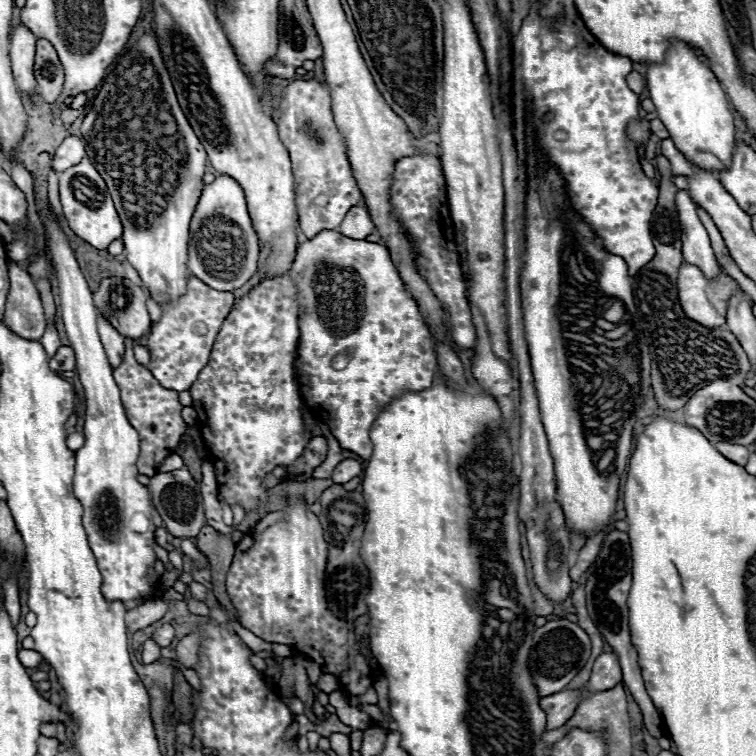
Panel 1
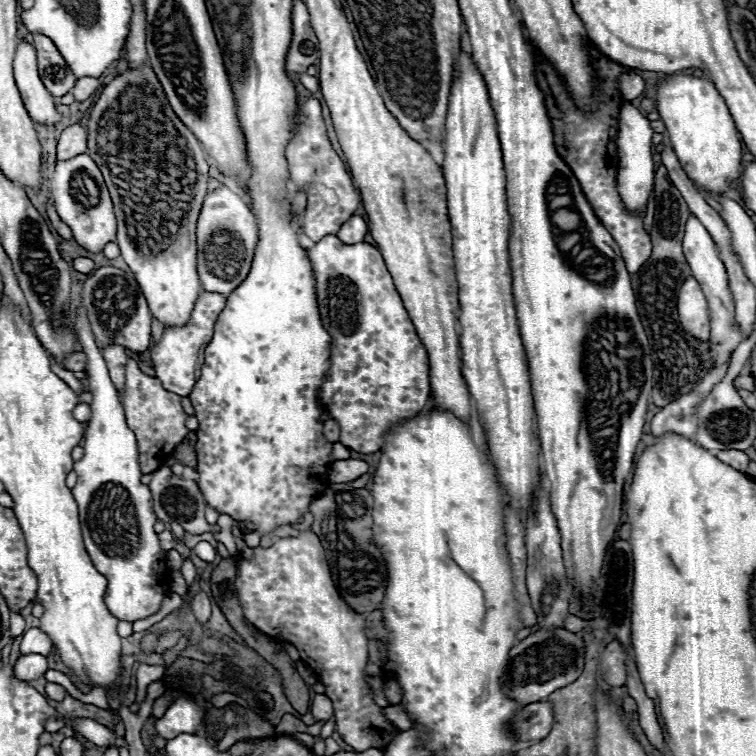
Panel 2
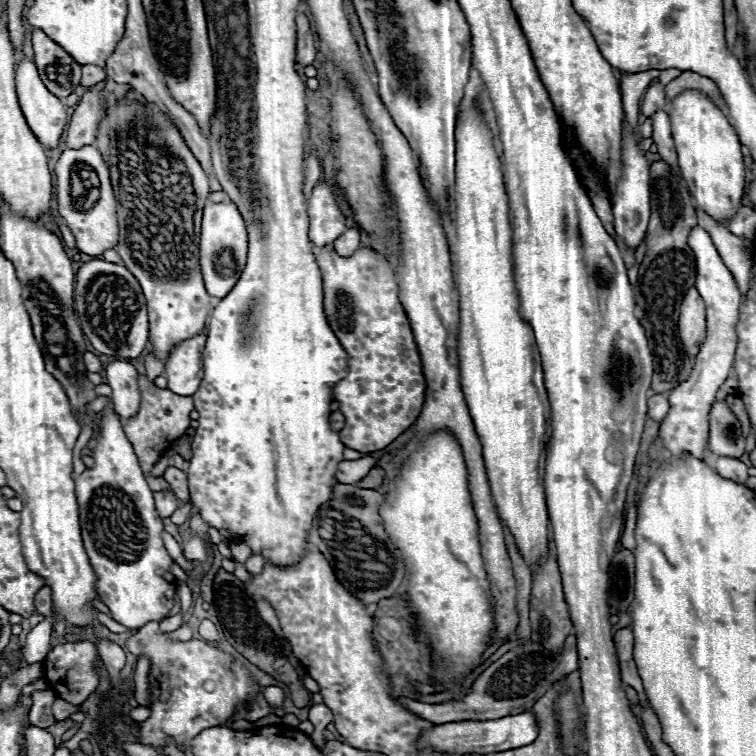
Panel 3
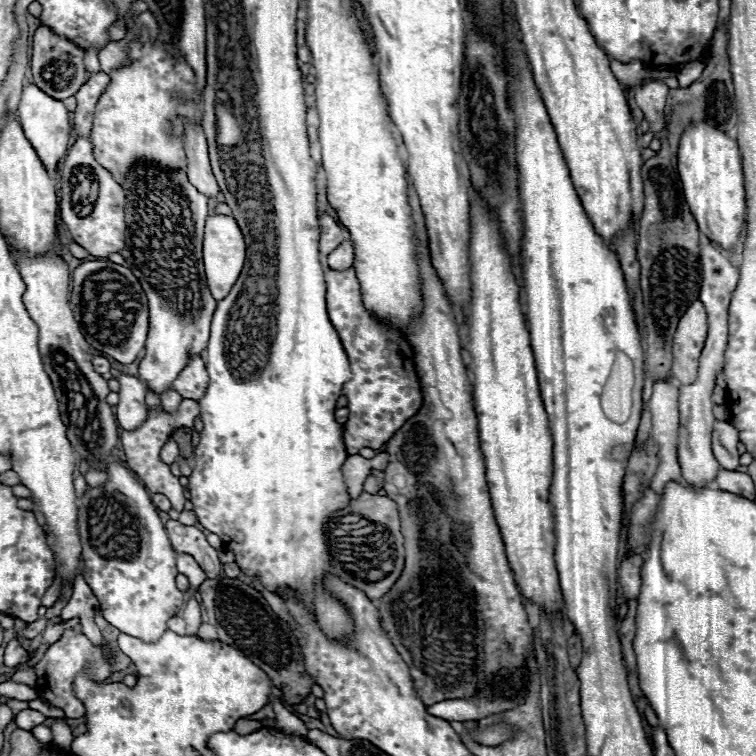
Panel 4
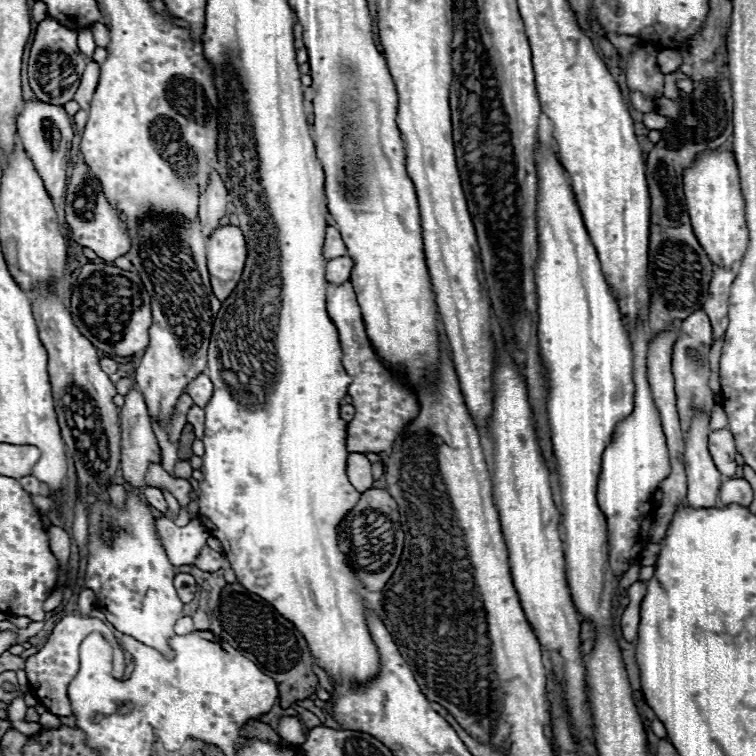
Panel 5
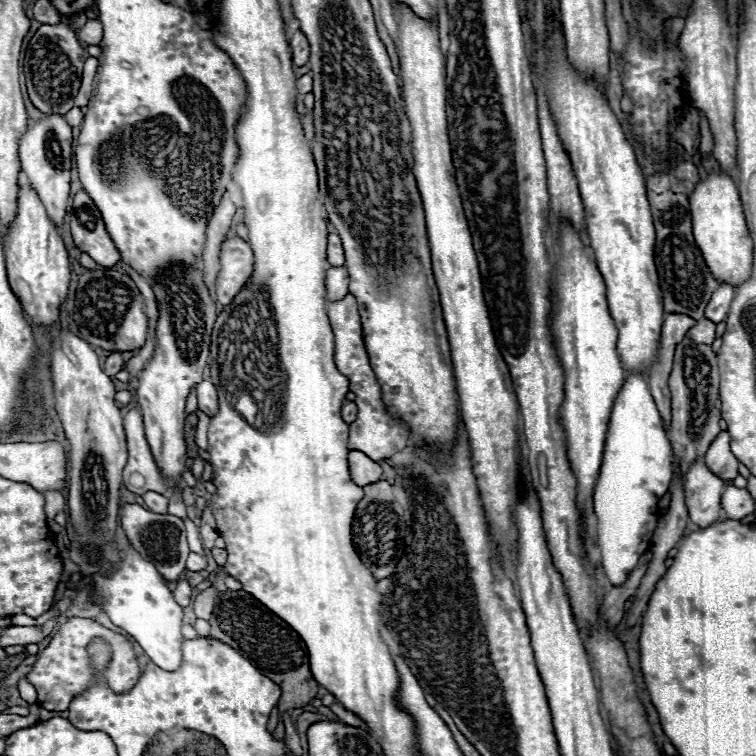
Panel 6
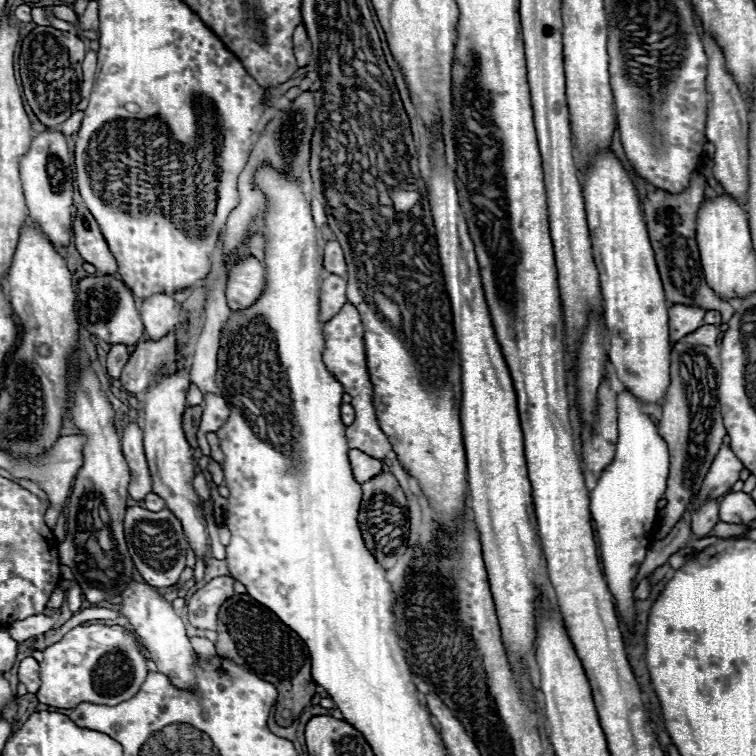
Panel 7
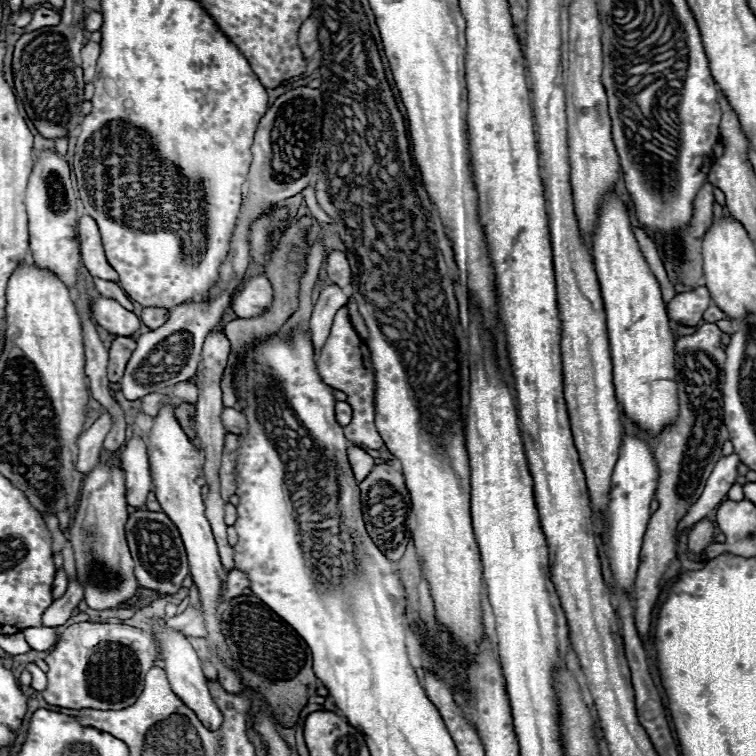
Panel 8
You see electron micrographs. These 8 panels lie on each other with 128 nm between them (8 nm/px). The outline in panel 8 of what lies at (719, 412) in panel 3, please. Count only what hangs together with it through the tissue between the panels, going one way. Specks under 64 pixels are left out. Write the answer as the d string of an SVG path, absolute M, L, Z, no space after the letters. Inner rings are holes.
M736 454L730 456L722 456L714 468L714 472L710 474L706 488L702 492L702 496L698 498L696 504L690 506L690 510L686 512L686 516L680 520L678 524L678 532L682 534L686 528L694 526L700 518L708 516L728 494L728 490L732 488L732 484L736 482L738 476L738 464L740 458Z

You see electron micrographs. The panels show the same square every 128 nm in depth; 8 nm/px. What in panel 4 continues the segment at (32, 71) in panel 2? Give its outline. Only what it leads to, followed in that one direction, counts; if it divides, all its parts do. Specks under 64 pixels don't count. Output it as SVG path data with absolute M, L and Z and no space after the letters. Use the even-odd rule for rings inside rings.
M28 82L22 88L22 98L18 104L18 118L20 118L26 138L32 142L32 146L38 152L40 160L44 162L46 170L52 174L68 150L68 134L70 134L68 110L64 108L64 104L60 100L54 100L52 96L44 94L34 82Z

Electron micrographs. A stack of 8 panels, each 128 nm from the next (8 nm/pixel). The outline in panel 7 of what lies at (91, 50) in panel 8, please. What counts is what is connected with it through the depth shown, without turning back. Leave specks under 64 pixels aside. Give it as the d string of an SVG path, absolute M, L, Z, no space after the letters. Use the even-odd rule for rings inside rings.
M86 52L86 58L82 62L82 70L84 70L84 82L82 82L82 98L90 96L92 84L94 84L94 74L96 74L96 52Z

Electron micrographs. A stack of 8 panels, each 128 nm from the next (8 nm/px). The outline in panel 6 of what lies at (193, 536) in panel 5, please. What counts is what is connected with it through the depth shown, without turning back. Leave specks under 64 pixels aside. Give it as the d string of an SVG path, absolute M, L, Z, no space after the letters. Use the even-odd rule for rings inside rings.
M122 504L120 520L128 540L136 546L136 550L140 550L140 554L156 562L156 568L160 570L160 574L164 574L164 580L166 582L178 580L178 576L186 570L186 558L188 558L188 542L182 520L170 514L154 514L138 504Z

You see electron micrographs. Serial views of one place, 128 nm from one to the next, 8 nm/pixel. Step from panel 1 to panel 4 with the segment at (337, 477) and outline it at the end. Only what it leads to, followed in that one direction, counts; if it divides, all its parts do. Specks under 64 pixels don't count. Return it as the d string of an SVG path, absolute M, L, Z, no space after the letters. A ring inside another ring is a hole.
M360 454L348 456L344 466L342 466L342 474L344 474L344 482L348 486L348 494L352 498L356 498L356 494L362 494L362 484L368 478L370 470L384 470L384 466L388 464L388 454L376 454L374 458L362 458Z

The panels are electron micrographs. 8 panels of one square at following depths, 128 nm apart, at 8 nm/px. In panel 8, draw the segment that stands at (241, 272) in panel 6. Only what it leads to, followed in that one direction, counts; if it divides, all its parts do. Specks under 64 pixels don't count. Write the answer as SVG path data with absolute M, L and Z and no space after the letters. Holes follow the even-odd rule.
M256 274L242 282L232 296L232 310L238 318L254 318L272 304L272 288L266 276Z

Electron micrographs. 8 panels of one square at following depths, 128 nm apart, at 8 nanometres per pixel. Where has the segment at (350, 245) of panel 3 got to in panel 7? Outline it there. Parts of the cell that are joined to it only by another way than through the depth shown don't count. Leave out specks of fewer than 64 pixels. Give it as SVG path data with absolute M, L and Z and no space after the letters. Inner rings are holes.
M328 274L320 288L320 320L326 322L346 304L346 278L338 274Z

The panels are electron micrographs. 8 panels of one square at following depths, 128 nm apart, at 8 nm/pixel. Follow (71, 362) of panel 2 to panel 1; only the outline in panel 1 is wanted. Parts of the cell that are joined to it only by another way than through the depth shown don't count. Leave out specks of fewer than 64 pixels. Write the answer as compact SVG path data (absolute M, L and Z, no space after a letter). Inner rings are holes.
M60 346L58 352L54 354L54 358L50 360L50 368L54 372L58 372L58 370L74 370L74 366L76 366L74 352L68 346Z

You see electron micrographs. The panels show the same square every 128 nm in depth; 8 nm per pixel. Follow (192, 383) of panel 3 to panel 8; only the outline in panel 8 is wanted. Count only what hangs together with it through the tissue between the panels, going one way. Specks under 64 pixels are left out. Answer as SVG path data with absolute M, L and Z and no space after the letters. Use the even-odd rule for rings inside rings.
M222 408L220 420L222 420L222 426L224 426L228 432L232 432L232 434L244 432L246 418L244 418L236 408Z

